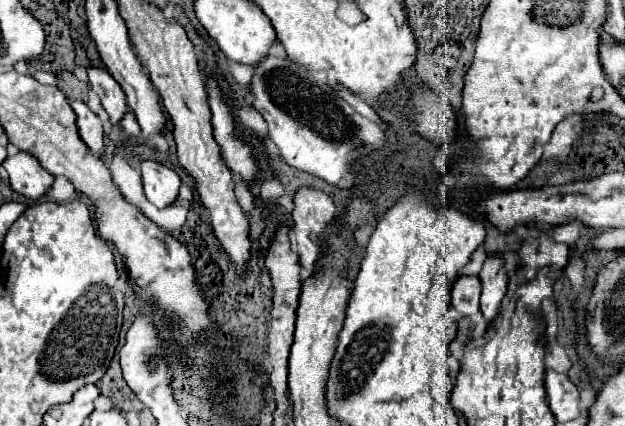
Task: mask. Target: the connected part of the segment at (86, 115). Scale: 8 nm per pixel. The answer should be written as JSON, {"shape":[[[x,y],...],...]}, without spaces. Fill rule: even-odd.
{"shape":[[[72,101],[72,109],[78,117],[78,131],[80,137],[86,141],[86,145],[90,147],[92,153],[102,153],[104,151],[104,125],[100,121],[100,117],[96,113],[92,113],[92,109],[82,103],[82,101]]]}

